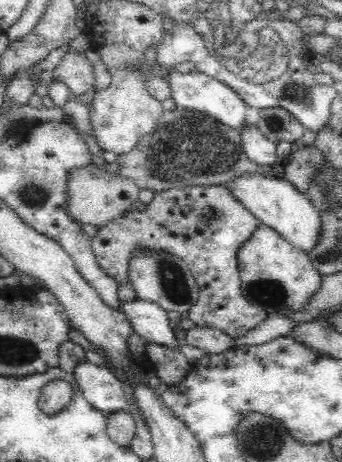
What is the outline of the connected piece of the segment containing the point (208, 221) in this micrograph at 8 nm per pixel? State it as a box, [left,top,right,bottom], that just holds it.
[89,185,267,338]

